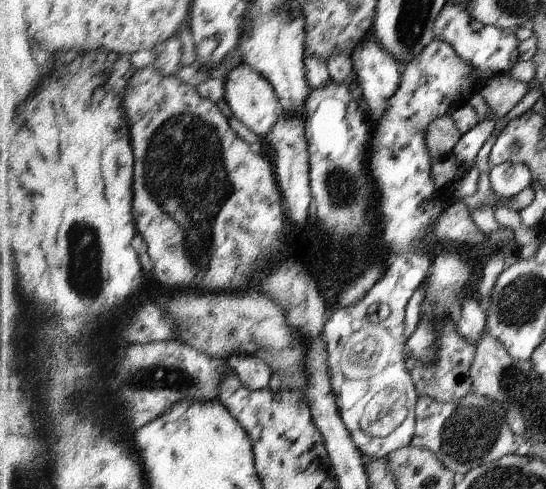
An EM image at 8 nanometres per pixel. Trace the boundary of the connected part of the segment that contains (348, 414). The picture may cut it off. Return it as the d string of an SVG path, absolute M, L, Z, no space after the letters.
M434 39L413 63L407 63L404 67L406 70L403 71L396 94L391 98L389 110L380 116L379 122L374 121L375 134L371 140L371 176L374 176L378 184L379 193L379 204L375 210L378 212L379 227L383 229L384 239L391 246L390 264L363 300L344 309L334 307L323 331L326 351L329 353L331 382L334 395L338 397L338 409L355 444L361 449L365 464L365 459L383 459L391 451L409 445L417 432L419 396L410 372L405 369L403 350L406 341L403 336L403 321L407 302L427 274L430 274L437 251L437 240L430 232L430 224L439 216L437 205L431 199L437 188L431 178L433 158L428 152L425 134L435 119L445 115L451 108L465 103L469 94L477 93L479 89L475 87L471 91L471 66L458 55L453 46L439 39Z

